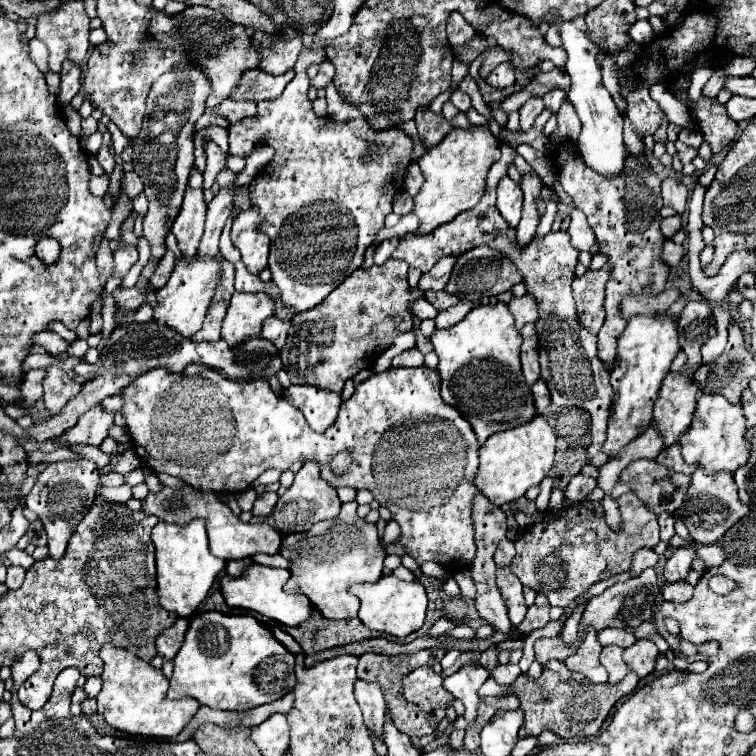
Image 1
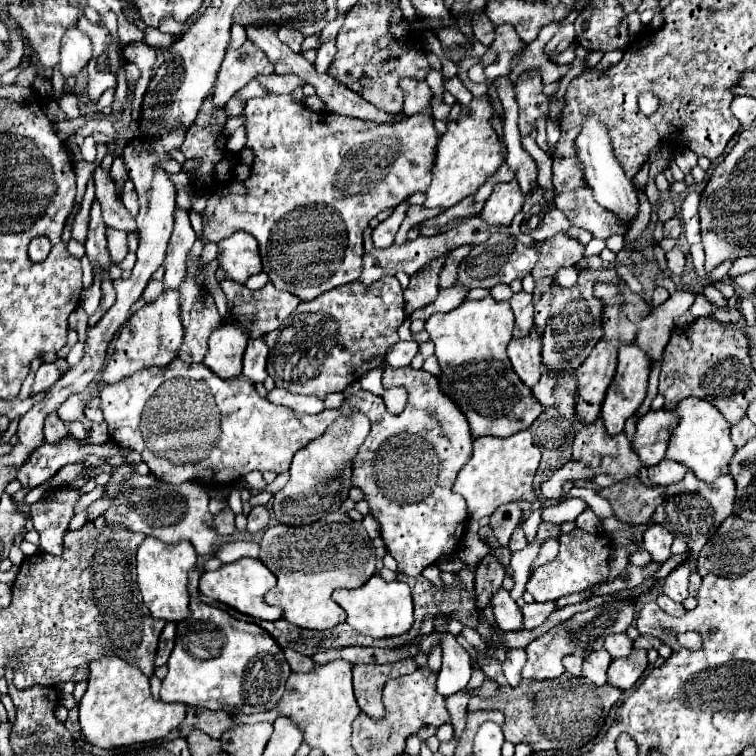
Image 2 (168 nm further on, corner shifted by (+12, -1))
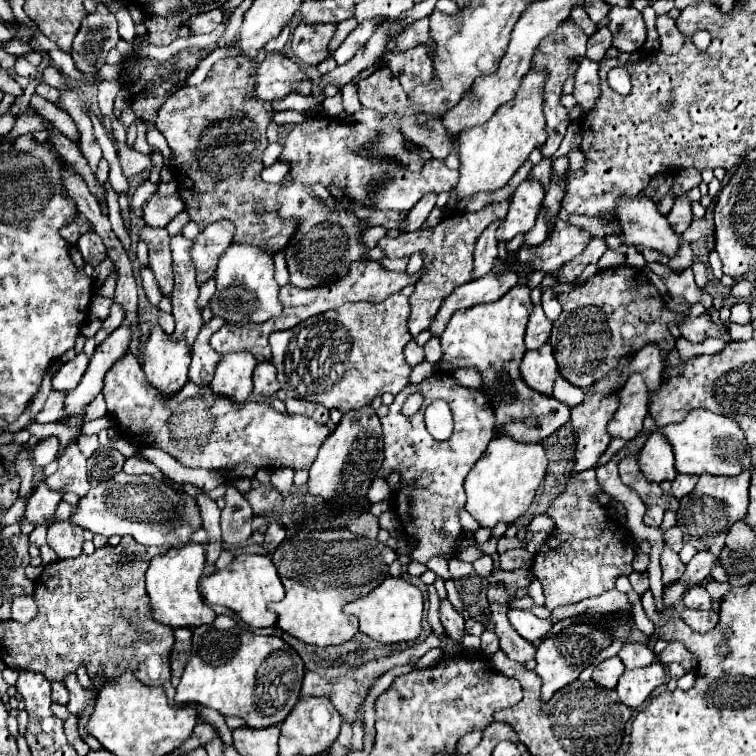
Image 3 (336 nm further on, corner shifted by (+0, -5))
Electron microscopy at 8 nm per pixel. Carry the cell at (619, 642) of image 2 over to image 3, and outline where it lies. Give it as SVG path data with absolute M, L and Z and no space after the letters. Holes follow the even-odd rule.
M624 643L622 649L618 651L618 657L626 665L626 669L646 667L646 665L654 663L654 659L656 659L654 651L644 643Z

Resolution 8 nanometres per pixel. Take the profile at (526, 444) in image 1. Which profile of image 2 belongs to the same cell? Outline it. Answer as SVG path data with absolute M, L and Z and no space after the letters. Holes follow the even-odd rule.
M520 431L508 439L496 437L478 437L474 439L474 451L470 461L458 473L458 479L452 485L452 491L460 493L466 499L468 517L480 521L482 517L492 515L500 505L512 503L532 491L532 479L540 463L540 447L532 441L532 433Z

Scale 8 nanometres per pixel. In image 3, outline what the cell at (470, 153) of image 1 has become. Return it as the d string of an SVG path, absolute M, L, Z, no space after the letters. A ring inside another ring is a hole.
M530 71L524 75L512 101L504 103L496 113L480 127L466 129L458 133L460 143L460 179L458 185L450 191L456 199L472 197L474 193L492 193L504 187L518 167L528 159L536 145L544 143L544 115L542 115L542 85L544 73Z

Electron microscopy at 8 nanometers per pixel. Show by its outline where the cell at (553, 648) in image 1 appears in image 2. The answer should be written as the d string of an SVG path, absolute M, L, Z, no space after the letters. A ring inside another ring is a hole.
M610 599L610 603L604 603L596 609L584 611L584 613L576 613L574 617L566 619L564 623L556 625L554 629L550 629L548 633L540 635L538 639L534 639L528 647L528 661L522 667L522 677L524 679L556 679L564 673L562 667L562 659L566 655L576 655L576 657L588 657L588 653L602 649L602 643L608 635L614 633L624 633L630 623L634 619L634 601L626 601L626 599Z

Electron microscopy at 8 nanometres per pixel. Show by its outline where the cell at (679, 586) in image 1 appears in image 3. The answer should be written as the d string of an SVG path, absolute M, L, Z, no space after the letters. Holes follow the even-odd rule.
M684 607L680 611L680 617L688 627L692 627L698 633L708 633L718 623L718 613L716 611L700 611L700 609Z

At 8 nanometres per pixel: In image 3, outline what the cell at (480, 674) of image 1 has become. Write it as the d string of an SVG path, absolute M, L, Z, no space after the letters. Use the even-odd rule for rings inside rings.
M448 599L440 603L440 621L442 621L450 639L462 641L462 637L464 637L464 617L450 605Z

